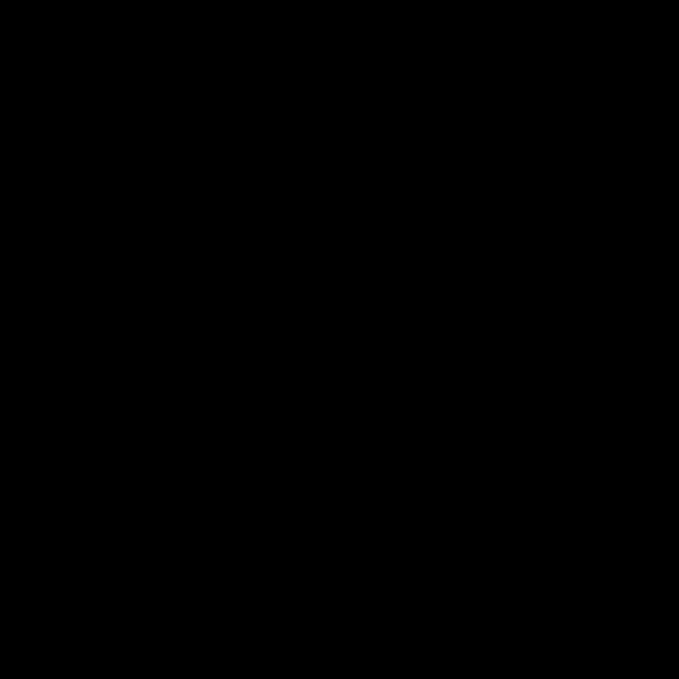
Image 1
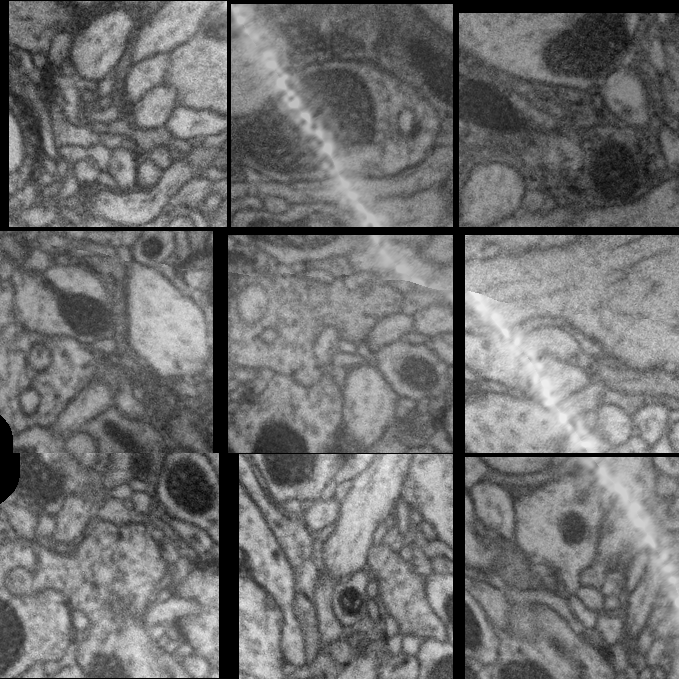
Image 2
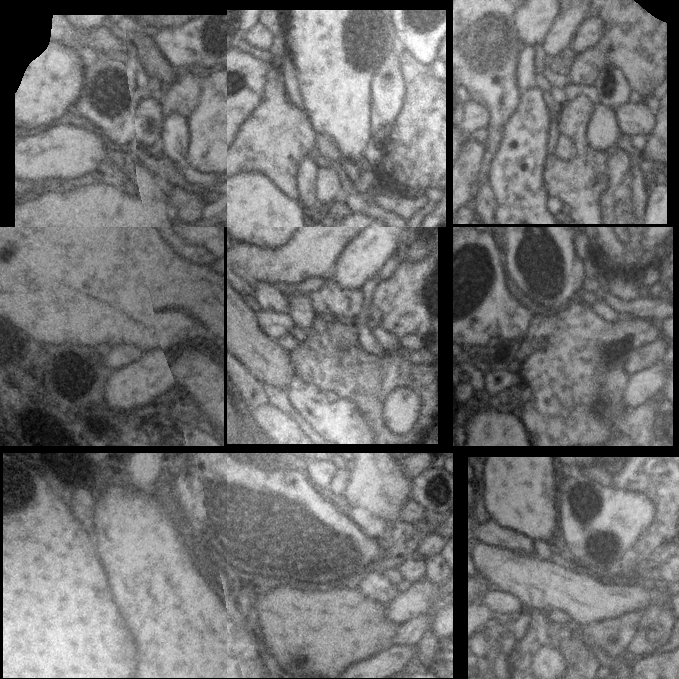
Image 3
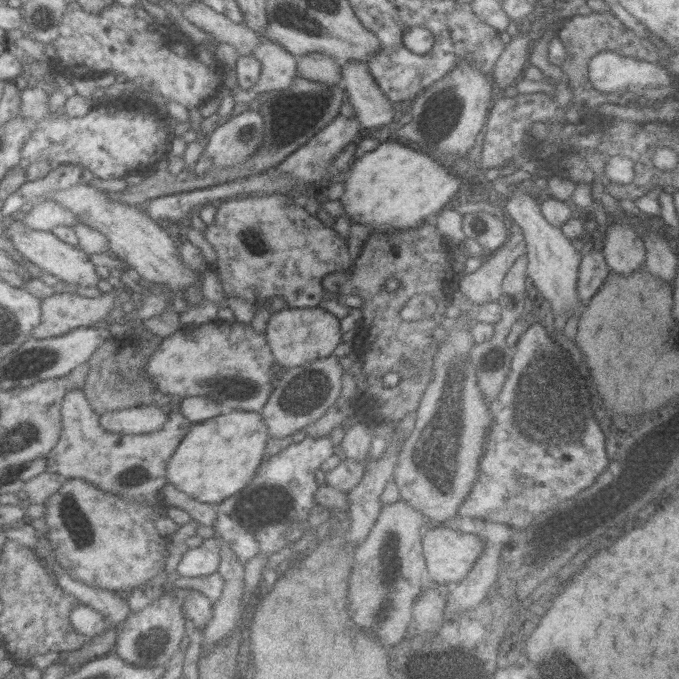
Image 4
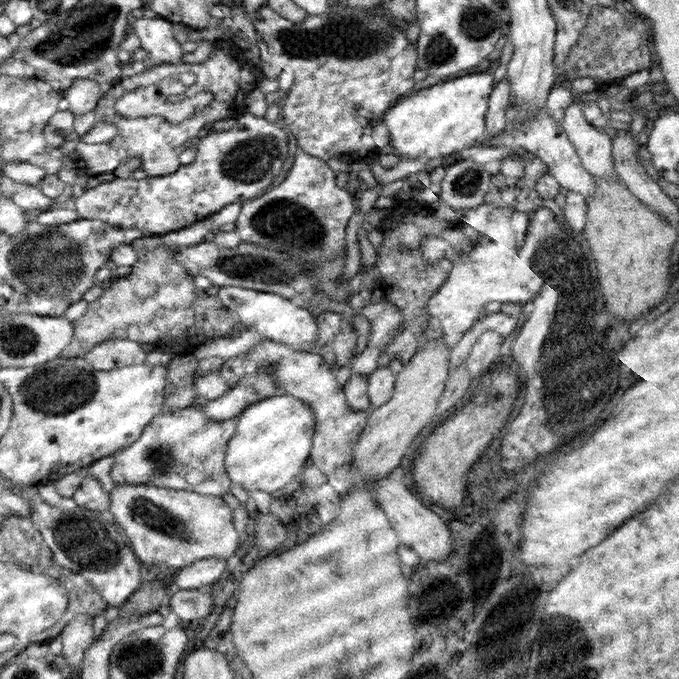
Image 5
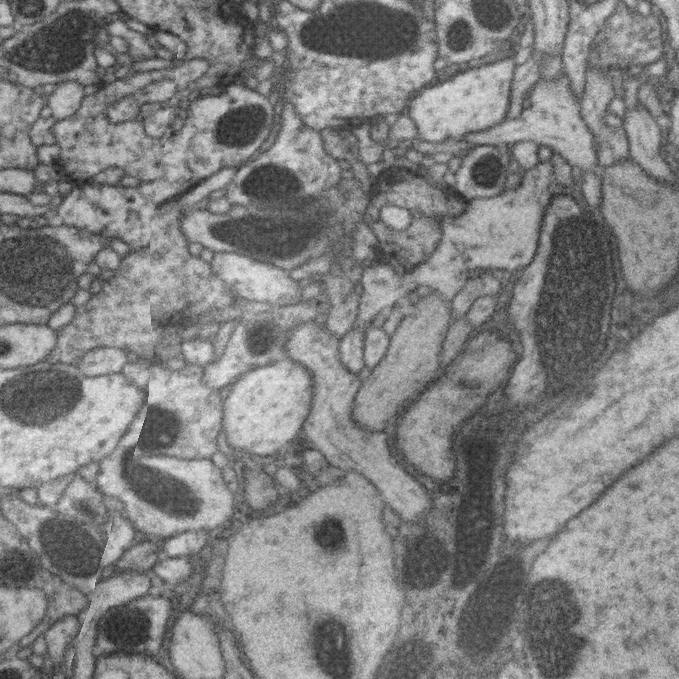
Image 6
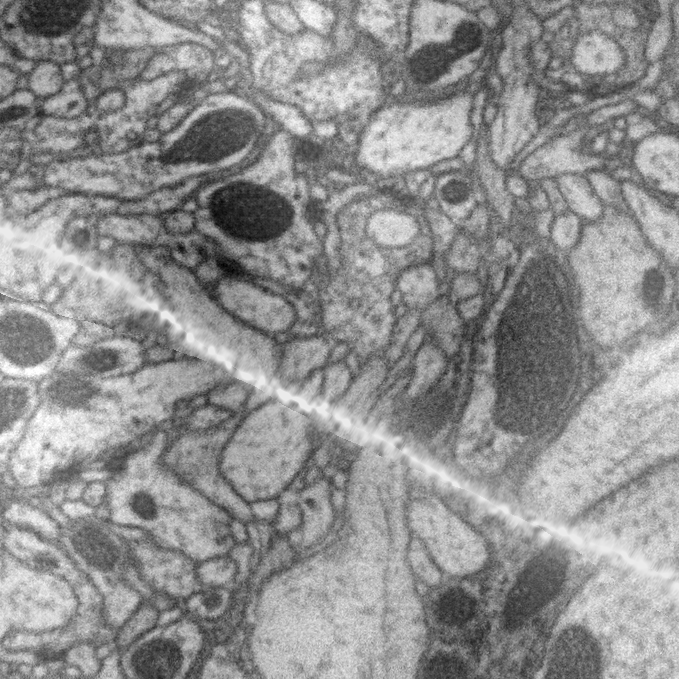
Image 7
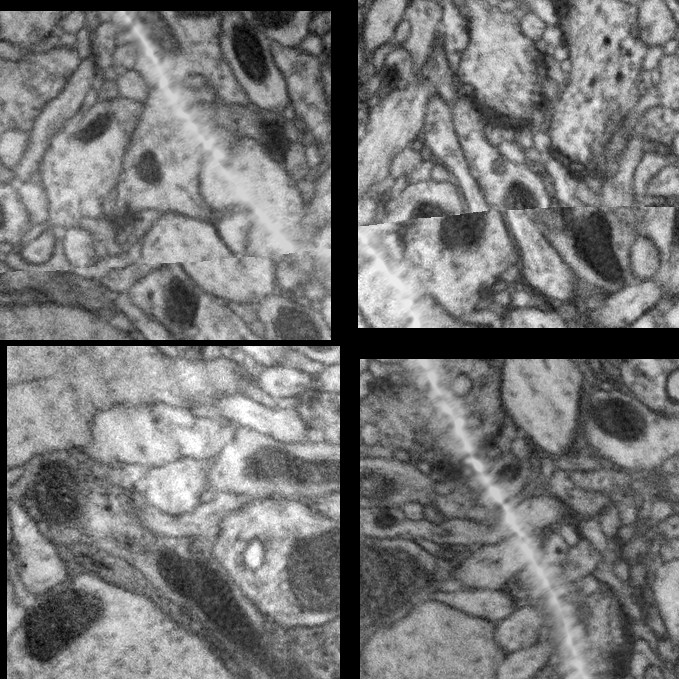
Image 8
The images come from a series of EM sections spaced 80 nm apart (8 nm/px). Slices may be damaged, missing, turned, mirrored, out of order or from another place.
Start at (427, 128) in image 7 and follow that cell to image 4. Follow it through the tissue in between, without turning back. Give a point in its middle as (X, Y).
(394, 186)

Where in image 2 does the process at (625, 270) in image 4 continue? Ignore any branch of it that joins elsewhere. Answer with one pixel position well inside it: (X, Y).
(151, 111)

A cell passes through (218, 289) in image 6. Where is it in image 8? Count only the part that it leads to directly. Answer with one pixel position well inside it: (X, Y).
(302, 72)

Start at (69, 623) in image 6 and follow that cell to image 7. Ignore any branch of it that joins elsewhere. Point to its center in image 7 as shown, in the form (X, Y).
(85, 657)

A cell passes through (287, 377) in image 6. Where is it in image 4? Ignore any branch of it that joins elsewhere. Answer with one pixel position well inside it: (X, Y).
(217, 458)

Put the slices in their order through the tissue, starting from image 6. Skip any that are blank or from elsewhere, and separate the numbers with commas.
6, 5, 3, 7, 2, 8, 4

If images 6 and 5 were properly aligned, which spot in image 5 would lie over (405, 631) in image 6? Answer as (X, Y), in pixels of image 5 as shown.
(415, 664)

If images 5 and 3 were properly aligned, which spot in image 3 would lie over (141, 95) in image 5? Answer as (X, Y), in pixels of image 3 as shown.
(627, 176)

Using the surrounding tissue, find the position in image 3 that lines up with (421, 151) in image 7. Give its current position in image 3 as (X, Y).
(496, 470)

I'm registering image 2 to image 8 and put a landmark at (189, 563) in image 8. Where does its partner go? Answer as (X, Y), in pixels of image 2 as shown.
(472, 111)

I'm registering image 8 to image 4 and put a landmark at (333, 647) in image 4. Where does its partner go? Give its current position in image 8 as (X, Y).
(63, 389)

